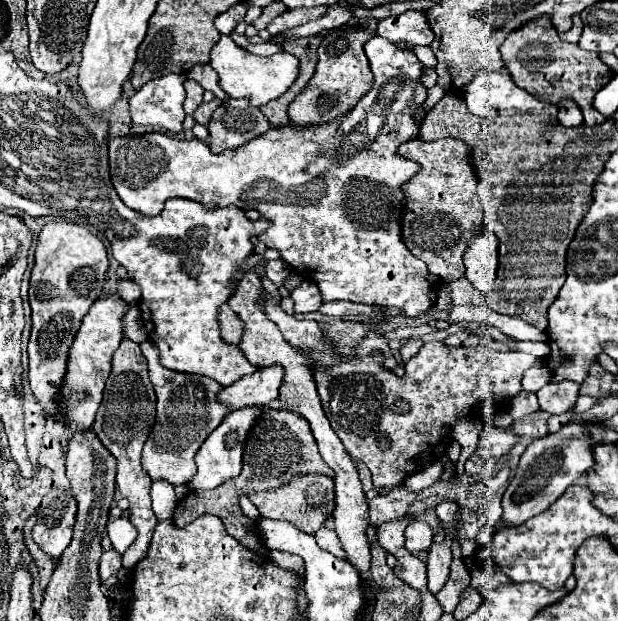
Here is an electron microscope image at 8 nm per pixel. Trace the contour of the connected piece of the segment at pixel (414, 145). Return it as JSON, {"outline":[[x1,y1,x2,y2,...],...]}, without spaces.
{"outline":[[413,138,399,146,399,154,415,160,421,170,405,184,405,214,401,220,401,240,405,246,429,266,429,274,445,282,457,280,465,274,463,254,469,238,485,224,485,210,477,196,479,176,471,164,471,150,453,138,425,142]]}

